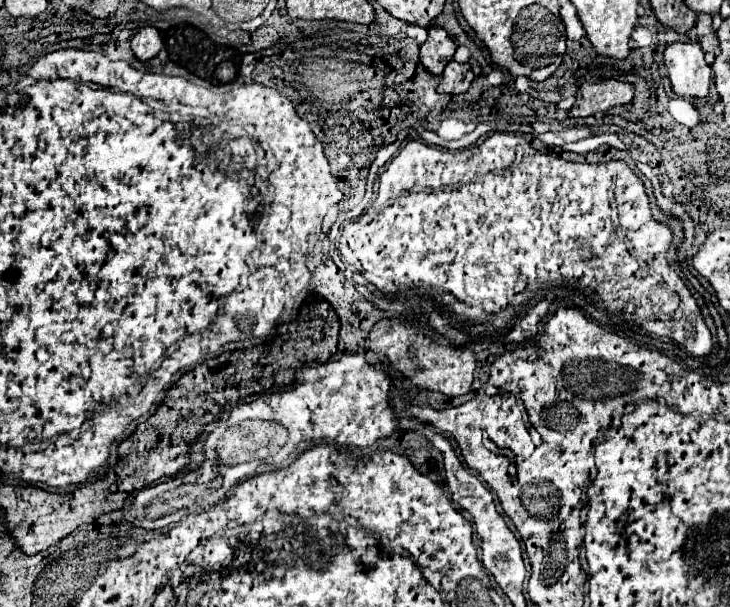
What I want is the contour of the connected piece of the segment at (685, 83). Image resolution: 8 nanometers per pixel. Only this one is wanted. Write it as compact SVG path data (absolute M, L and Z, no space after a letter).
M670 44L664 50L668 78L678 96L706 98L710 92L712 70L704 62L700 44Z

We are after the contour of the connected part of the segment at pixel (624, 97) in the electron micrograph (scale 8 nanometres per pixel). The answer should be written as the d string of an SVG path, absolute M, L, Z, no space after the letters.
M596 78L580 86L580 98L576 100L570 116L592 116L596 112L606 112L612 106L628 104L634 96L634 86L618 80Z

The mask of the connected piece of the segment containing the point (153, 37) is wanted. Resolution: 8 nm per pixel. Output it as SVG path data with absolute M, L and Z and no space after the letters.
M148 26L148 28L140 28L136 32L136 36L132 36L130 44L132 44L134 56L138 60L142 60L142 62L148 62L150 58L154 58L160 52L162 38L160 38L160 34L158 34L156 28Z

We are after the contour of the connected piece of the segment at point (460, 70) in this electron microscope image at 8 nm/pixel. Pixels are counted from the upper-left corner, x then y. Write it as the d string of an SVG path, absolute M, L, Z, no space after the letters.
M450 62L442 74L442 82L438 84L438 92L448 92L448 94L462 94L470 88L474 80L474 74L468 64L458 64Z

